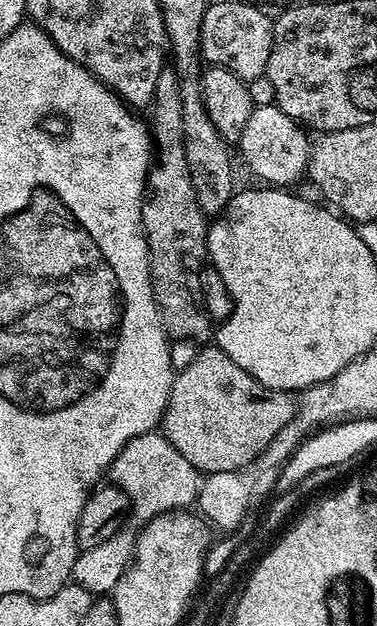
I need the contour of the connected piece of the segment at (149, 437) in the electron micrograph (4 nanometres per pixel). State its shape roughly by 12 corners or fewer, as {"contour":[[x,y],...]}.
{"contour":[[163,433],[134,437],[106,475],[133,508],[191,508],[202,482]]}

